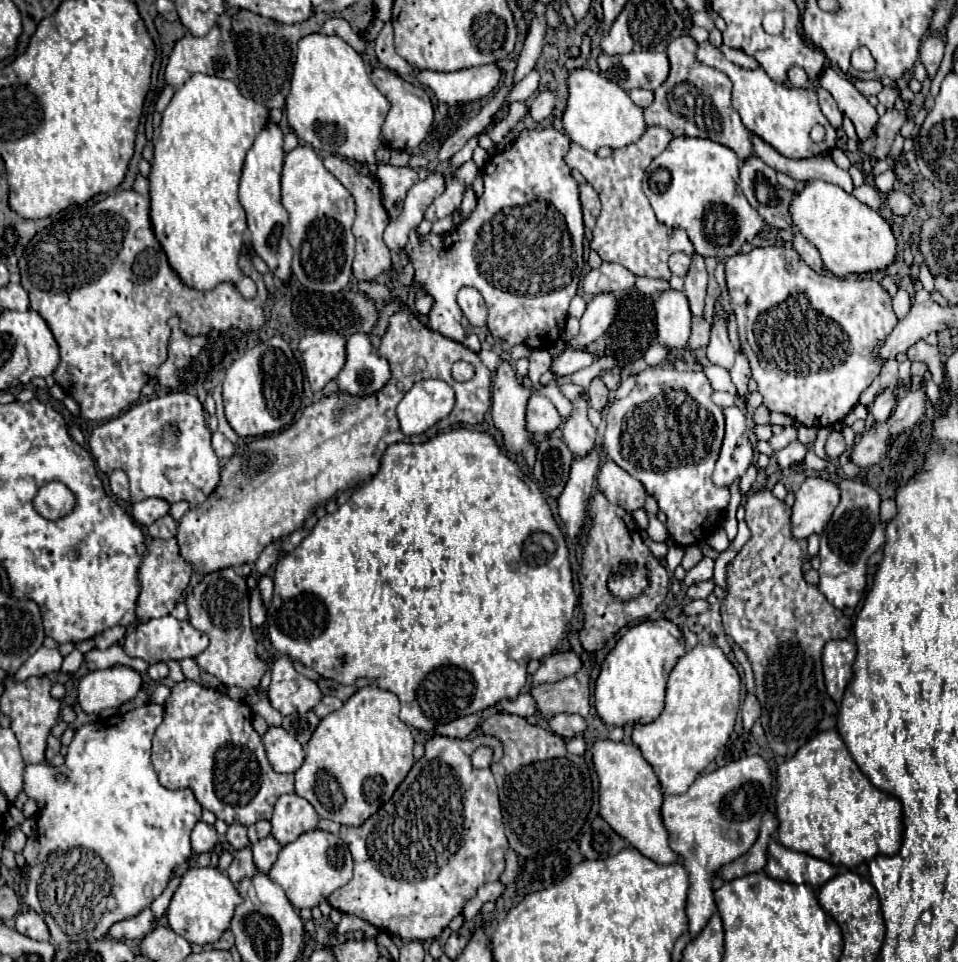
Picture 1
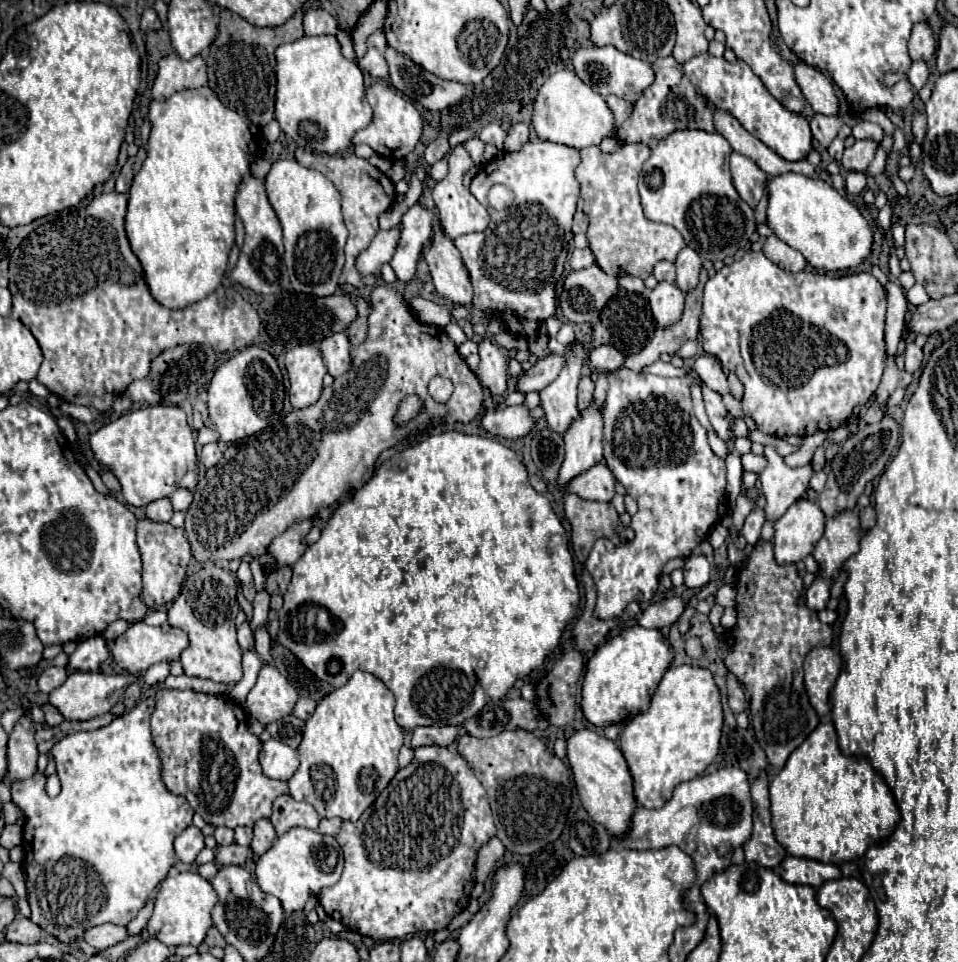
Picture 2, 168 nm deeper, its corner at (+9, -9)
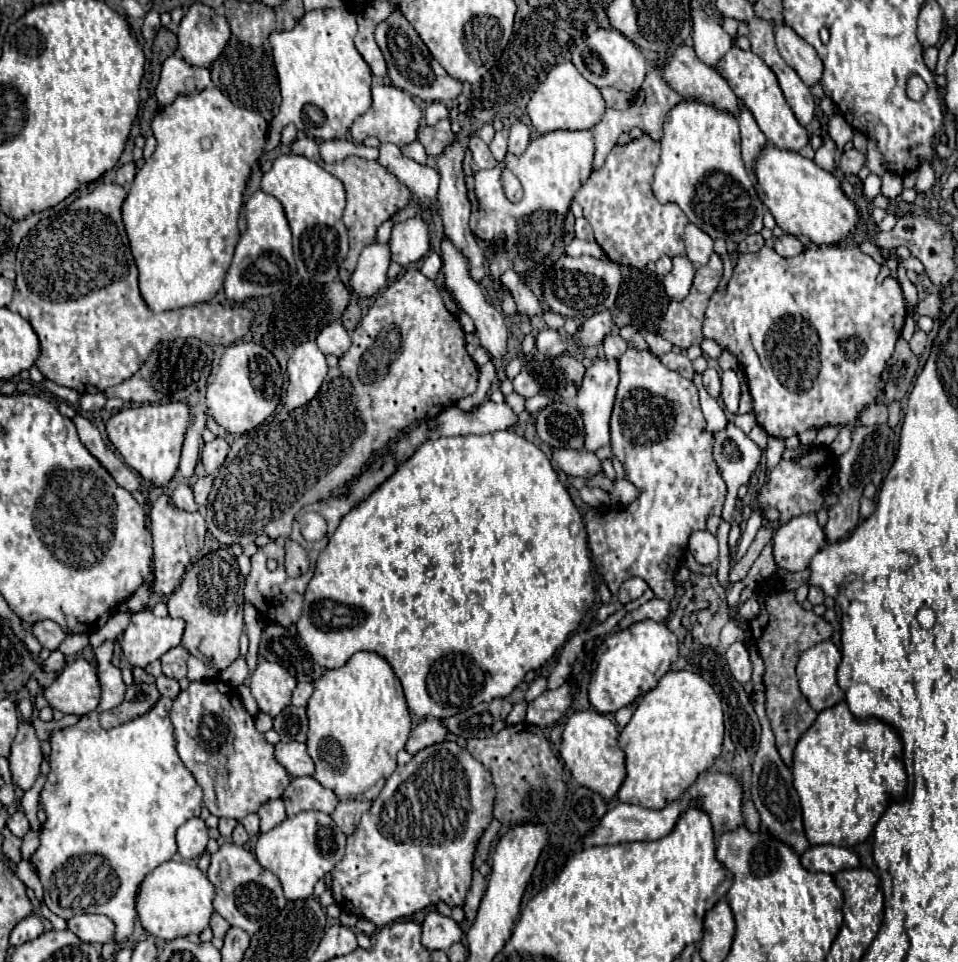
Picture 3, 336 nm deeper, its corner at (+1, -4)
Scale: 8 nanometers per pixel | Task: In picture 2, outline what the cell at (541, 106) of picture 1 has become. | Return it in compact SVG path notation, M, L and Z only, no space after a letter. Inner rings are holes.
M517 124L507 132L505 140L505 150L519 150L525 142L529 140L529 126L527 124Z

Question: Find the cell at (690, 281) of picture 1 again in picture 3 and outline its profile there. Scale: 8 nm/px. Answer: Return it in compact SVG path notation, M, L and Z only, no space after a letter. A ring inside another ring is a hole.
M697 225L685 227L685 255L693 265L705 265L713 253L713 239Z

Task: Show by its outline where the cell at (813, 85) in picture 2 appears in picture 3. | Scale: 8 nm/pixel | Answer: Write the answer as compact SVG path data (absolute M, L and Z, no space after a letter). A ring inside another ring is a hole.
M773 23L773 31L775 31L775 43L781 57L797 71L803 83L809 87L819 83L821 73L823 73L823 63L819 61L815 49L807 45L807 41L803 41L785 23Z

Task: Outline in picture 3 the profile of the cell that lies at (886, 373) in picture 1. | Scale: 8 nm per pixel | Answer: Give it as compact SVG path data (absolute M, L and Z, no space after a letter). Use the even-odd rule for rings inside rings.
M901 337L885 369L885 395L889 401L901 401L907 395L909 387L913 385L915 371L917 371L917 355L913 355L909 343Z

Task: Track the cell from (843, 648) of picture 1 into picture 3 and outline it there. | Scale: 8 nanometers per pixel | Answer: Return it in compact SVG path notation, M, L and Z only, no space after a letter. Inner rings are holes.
M821 641L799 657L797 677L801 681L801 693L817 713L843 699L843 691L837 685L839 663L841 651L833 641Z

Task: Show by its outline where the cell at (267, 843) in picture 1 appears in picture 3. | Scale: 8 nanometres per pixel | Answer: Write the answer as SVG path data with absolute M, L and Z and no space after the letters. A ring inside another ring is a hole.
M281 799L265 801L265 803L259 807L257 815L261 817L261 831L263 831L263 833L269 831L269 829L273 829L275 825L279 825L281 821L287 819L287 815L285 815L285 805L283 805Z

